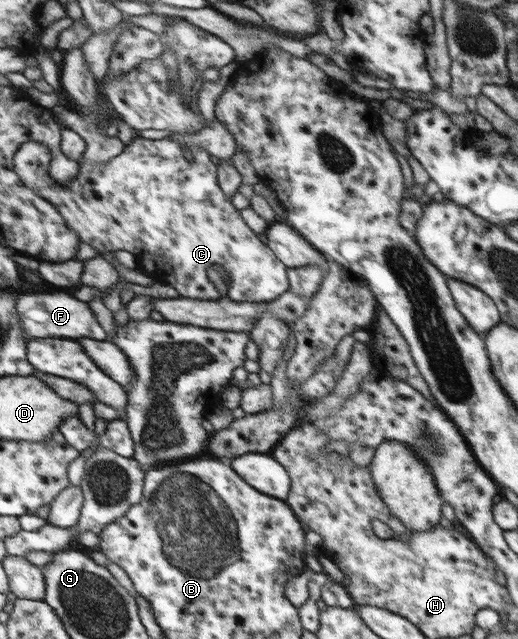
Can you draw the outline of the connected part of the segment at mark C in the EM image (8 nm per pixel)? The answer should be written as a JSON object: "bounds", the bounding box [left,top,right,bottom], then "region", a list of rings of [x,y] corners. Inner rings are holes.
{"bounds":[16,137,290,303],"region":[[[136,137],[131,143],[127,144],[126,151],[104,165],[93,165],[83,159],[81,163],[81,174],[67,185],[61,185],[51,176],[51,165],[53,162],[53,153],[48,145],[41,141],[29,141],[25,143],[16,156],[16,171],[20,173],[26,185],[35,189],[44,199],[50,201],[51,204],[57,205],[59,212],[66,217],[72,229],[80,234],[80,237],[84,242],[91,243],[96,249],[99,249],[101,253],[107,251],[132,251],[139,257],[141,263],[141,269],[144,272],[148,272],[155,276],[157,280],[162,280],[170,284],[175,289],[180,289],[181,297],[194,297],[194,299],[206,299],[222,300],[224,298],[230,298],[238,301],[238,303],[258,303],[258,302],[271,302],[278,300],[281,296],[285,296],[290,291],[290,277],[288,277],[288,267],[285,262],[277,256],[277,253],[264,241],[260,240],[258,233],[248,225],[248,222],[244,219],[241,209],[238,209],[234,205],[233,200],[230,200],[226,195],[225,190],[221,186],[219,172],[220,166],[216,165],[212,161],[212,154],[204,149],[202,146],[192,146],[191,155],[192,159],[187,156],[185,152],[185,145],[182,141],[175,140],[174,138],[163,138],[160,140],[146,139],[142,137]]]}

